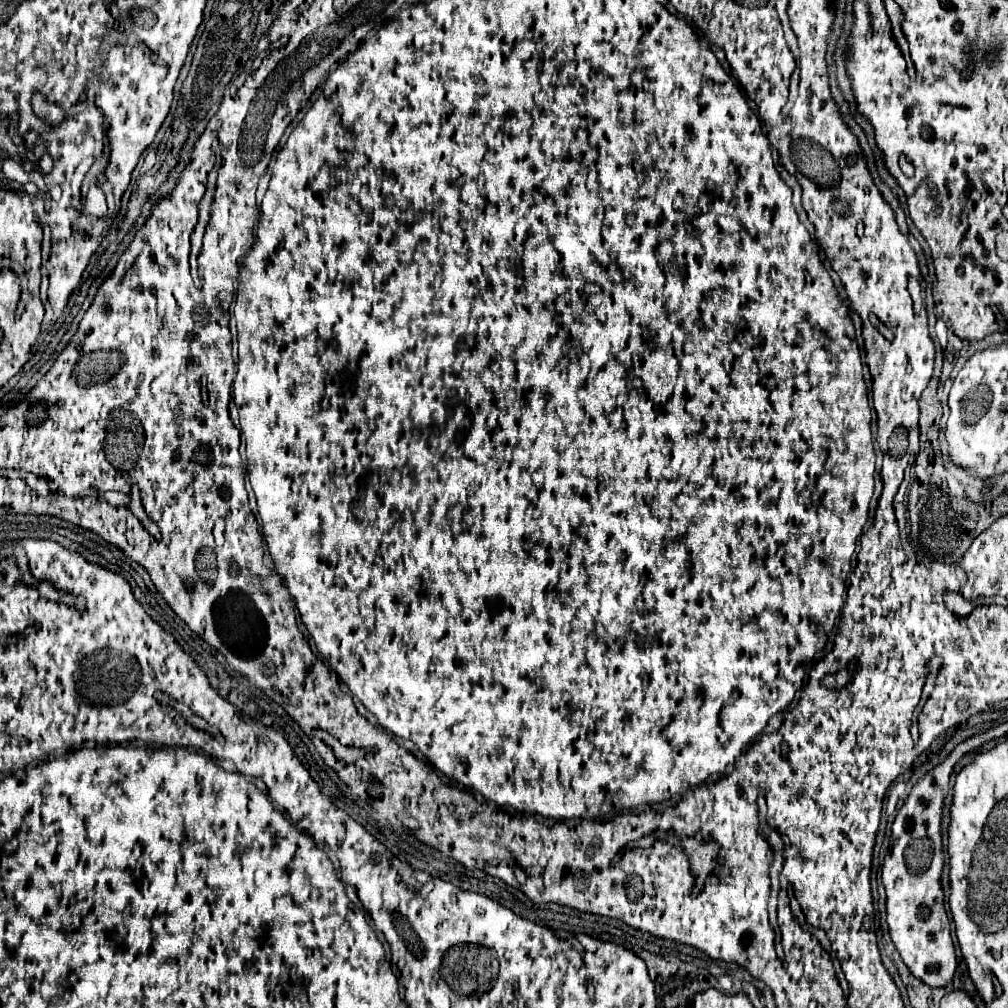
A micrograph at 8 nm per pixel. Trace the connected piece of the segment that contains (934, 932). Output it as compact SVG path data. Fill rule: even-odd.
M959 743L945 761L935 765L929 773L925 773L907 795L903 807L899 809L893 825L891 825L891 841L889 851L883 859L883 885L887 893L887 925L891 941L901 955L903 963L909 967L909 971L921 979L927 987L945 987L955 973L957 961L955 961L955 947L951 941L949 931L949 917L945 913L943 903L943 889L941 889L941 869L943 869L943 849L941 849L941 809L943 809L943 797L949 789L949 775L955 767L955 763L963 757L963 743Z

